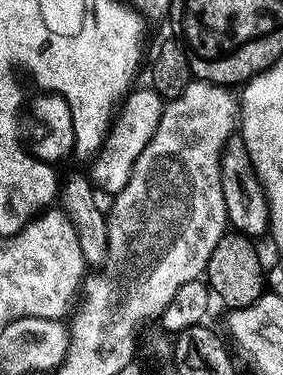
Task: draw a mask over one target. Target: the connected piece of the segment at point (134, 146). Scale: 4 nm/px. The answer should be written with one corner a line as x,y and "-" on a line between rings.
152,87
134,88
122,100
113,125
102,143
101,150
97,152
90,164
92,166
91,171
89,170
90,180
100,192
105,191
107,195
114,195
121,192
123,187
127,185
135,161
139,159
140,153
143,153
143,149
147,147
151,137
154,136
164,111
165,100

